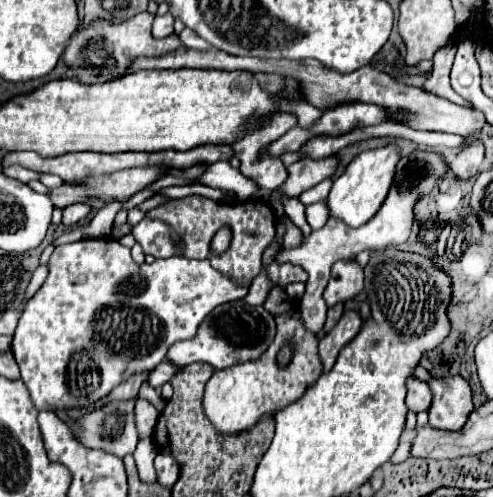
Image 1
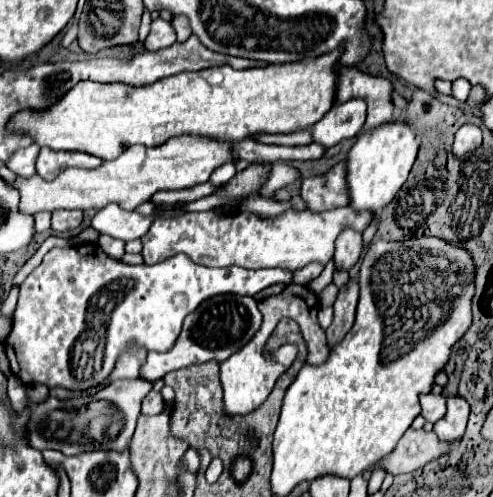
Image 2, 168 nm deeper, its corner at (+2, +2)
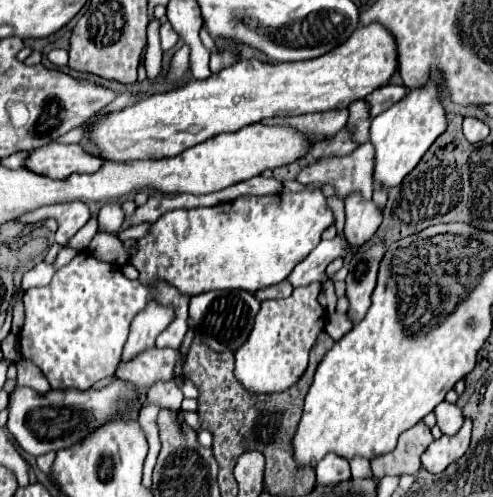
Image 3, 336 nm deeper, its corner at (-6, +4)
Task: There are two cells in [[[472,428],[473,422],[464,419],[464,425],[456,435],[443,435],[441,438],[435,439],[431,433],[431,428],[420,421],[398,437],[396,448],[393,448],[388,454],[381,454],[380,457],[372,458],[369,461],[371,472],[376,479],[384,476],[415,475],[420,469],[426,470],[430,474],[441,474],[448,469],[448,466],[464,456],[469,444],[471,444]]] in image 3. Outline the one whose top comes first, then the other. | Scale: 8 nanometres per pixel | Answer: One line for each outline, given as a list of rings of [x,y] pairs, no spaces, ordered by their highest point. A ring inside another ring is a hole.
[[[464,419],[464,425],[454,436],[441,436],[431,442],[421,455],[421,469],[430,474],[441,474],[454,462],[464,456],[471,444],[471,430],[473,422]]]
[[[422,421],[418,422],[398,437],[396,448],[369,461],[372,474],[376,479],[415,475],[421,469],[421,455],[433,440],[431,428]]]

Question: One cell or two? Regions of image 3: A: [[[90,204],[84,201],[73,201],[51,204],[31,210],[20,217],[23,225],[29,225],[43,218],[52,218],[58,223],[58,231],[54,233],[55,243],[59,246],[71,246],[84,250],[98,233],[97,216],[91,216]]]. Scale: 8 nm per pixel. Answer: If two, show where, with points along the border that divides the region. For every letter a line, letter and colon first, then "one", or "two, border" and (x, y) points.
A: two, border (91, 216), (67, 241), (68, 244)

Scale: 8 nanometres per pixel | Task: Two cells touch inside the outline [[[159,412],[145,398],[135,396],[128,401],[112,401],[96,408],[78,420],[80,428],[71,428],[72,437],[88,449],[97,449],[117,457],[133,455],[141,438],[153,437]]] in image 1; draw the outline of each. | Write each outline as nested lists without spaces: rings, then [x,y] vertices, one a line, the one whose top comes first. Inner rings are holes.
[[[139,395],[128,401],[112,401],[102,408],[96,408],[78,420],[80,428],[71,428],[72,437],[88,449],[97,449],[117,457],[133,455],[140,441],[135,425],[135,402]]]
[[[142,397],[137,398],[135,402],[135,425],[140,438],[153,437],[158,417],[158,410],[149,400]]]

